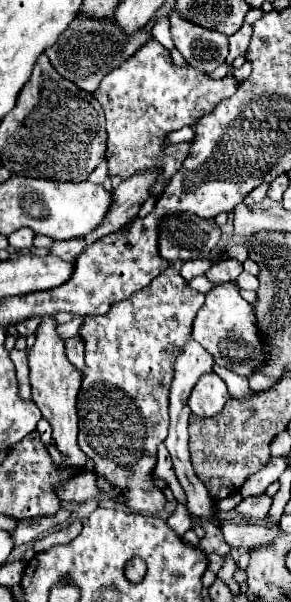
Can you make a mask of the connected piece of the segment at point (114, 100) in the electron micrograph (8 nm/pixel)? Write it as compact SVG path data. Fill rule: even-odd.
M156 39L148 41L126 63L110 71L96 91L96 99L106 115L106 161L110 177L118 175L124 181L138 171L156 169L160 173L158 181L150 189L150 197L162 195L170 175L178 171L192 145L192 142L168 145L164 143L168 133L182 129L184 125L194 125L202 115L214 109L214 103L222 101L222 97L230 97L236 87L238 81L232 75L224 79L210 79L206 73L190 65L174 65L168 49L164 49Z

